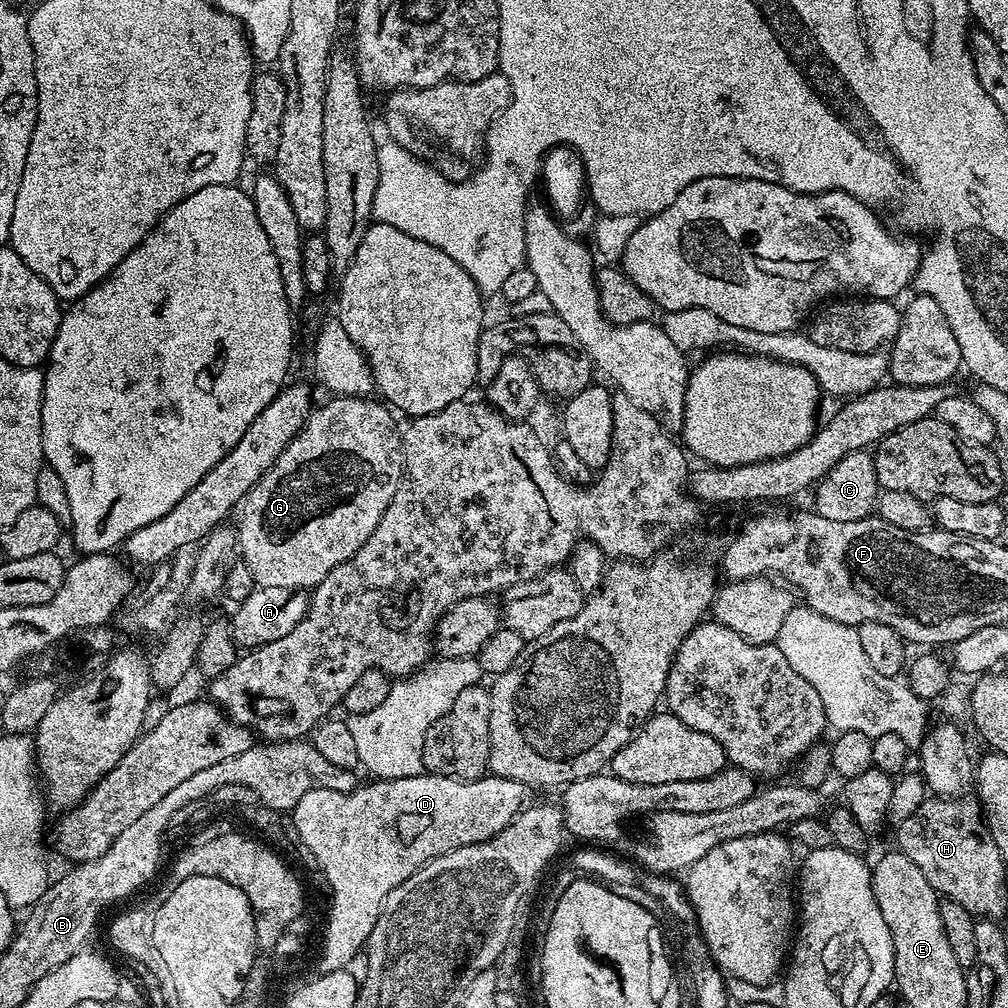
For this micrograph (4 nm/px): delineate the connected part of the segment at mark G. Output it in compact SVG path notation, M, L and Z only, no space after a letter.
M333 395L328 399L332 400L326 401L321 408L320 405L313 407L308 414L308 419L304 422L304 429L288 443L286 450L282 450L278 462L274 462L272 469L250 489L248 495L242 501L242 507L239 509L238 552L239 555L244 555L241 556L242 562L248 567L250 574L261 588L290 588L293 590L315 588L322 582L322 578L326 578L326 574L330 574L330 570L346 563L364 545L366 538L370 538L370 534L374 534L378 522L382 522L382 514L386 514L386 506L390 506L390 502L398 490L400 479L404 477L402 436L398 428L396 432L396 424L392 421L393 413L376 398Z

